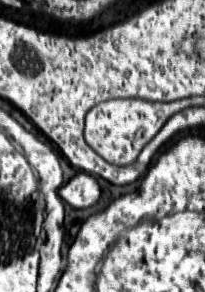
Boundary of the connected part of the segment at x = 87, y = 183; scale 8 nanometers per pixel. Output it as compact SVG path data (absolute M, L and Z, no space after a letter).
M78 172L66 186L62 186L60 196L72 208L84 210L84 208L92 208L92 206L98 204L100 186L98 186L98 182L92 176L84 174L84 172Z

